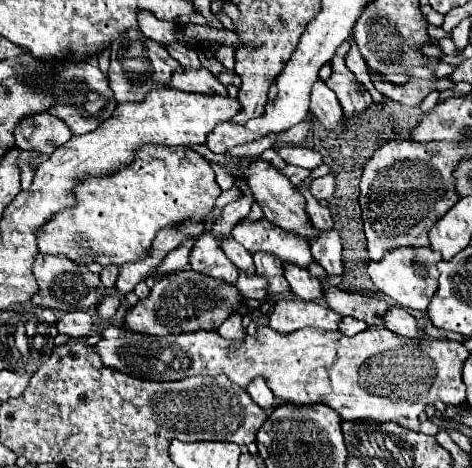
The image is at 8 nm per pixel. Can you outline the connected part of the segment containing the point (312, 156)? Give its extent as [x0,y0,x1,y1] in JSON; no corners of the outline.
[277,145,323,169]

